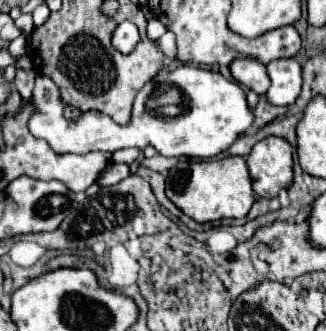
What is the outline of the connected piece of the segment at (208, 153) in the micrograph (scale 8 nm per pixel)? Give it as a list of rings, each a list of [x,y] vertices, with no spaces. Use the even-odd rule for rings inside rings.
[[[184,63],[174,71],[160,71],[148,81],[136,95],[132,121],[128,125],[118,125],[100,111],[86,111],[78,121],[66,121],[60,91],[54,81],[44,75],[36,75],[32,101],[36,105],[36,115],[28,121],[30,133],[48,141],[56,153],[84,155],[96,149],[114,153],[124,147],[144,149],[146,145],[152,145],[164,157],[210,159],[226,151],[254,121],[254,115],[246,105],[246,93],[236,81],[192,63]]]

